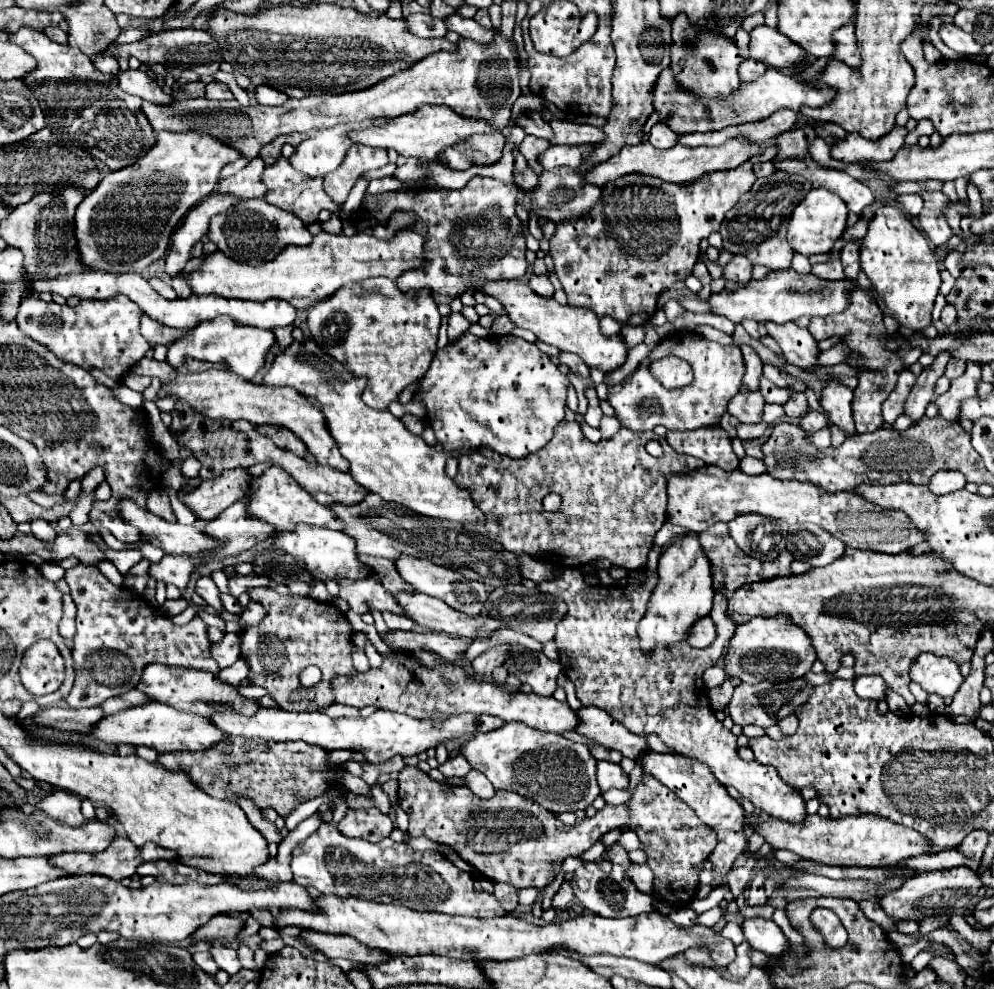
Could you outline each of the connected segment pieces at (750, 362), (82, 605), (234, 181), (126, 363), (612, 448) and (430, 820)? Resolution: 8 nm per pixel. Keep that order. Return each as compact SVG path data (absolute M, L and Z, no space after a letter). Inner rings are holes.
M742 345L740 347L742 353L744 353L744 359L746 359L746 375L744 375L744 387L748 391L758 391L760 389L760 377L762 377L762 359L758 357L758 353L750 347L750 345Z
M80 563L68 569L64 579L78 609L72 647L76 679L66 697L68 707L96 707L114 695L136 689L144 667L150 663L184 665L214 675L220 673L218 663L210 655L208 625L198 615L186 625L174 625L162 609L150 607L142 595L126 587L112 585L94 565Z
M254 157L242 171L220 181L218 193L234 195L238 201L264 197L266 185L262 183L262 171L264 171L264 161L260 157Z
M118 295L106 301L80 301L76 307L46 303L36 297L26 297L18 309L16 325L36 343L50 349L58 359L66 363L74 363L82 369L102 369L110 379L122 381L124 375L146 355L150 349L148 341L140 335L140 317L142 309L126 299L126 295Z
M562 421L554 429L554 437L542 451L536 451L522 459L510 459L490 449L460 453L458 475L454 477L454 481L470 491L474 503L486 515L484 523L468 523L464 527L482 533L490 541L500 543L506 551L530 555L556 567L582 567L596 559L608 559L616 567L622 567L626 571L638 571L646 567L648 551L654 545L654 537L666 521L666 475L690 473L704 465L706 463L702 463L700 459L676 453L664 437L658 437L652 431L634 435L634 431L626 431L626 427L622 427L612 439L590 443L588 439L584 439L576 421ZM648 439L660 441L660 445L664 447L662 459L650 457L646 453L644 445L648 443ZM550 491L562 493L562 507L554 513L546 513L542 507L542 499Z
M410 765L400 771L398 783L398 803L410 817L410 837L426 837L448 845L486 879L512 883L518 889L546 887L552 881L552 867L558 867L566 857L582 855L602 835L628 823L626 805L606 805L592 819L578 819L574 825L564 825L554 813L514 791L496 791L492 799L480 799L468 787L438 783Z

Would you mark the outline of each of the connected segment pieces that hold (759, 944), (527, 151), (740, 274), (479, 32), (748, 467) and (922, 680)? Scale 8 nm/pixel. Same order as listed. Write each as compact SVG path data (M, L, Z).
M754 917L754 919L746 919L742 923L742 929L744 929L744 935L746 935L746 941L766 953L766 955L782 955L788 947L788 939L786 935L782 933L782 929L774 923L774 921L768 921L768 919L760 919L760 917Z
M526 135L524 141L520 143L518 151L524 155L528 167L534 169L540 175L542 173L542 167L538 167L538 155L542 155L542 151L546 151L548 147L550 147L550 141L538 139L538 137L532 137L532 135Z
M736 255L726 267L724 267L724 273L722 277L726 281L740 281L740 283L746 283L750 281L750 271L752 271L752 265L746 257L742 255Z
M460 15L446 17L446 25L448 25L448 29L460 33L462 37L468 37L468 39L482 43L482 45L492 43L494 35L496 35L494 29L486 29L486 27L478 25L474 19L466 19L466 17L460 17Z
M744 457L744 459L740 461L740 469L742 469L744 473L750 473L750 475L766 473L766 465L764 465L764 461L754 459L754 457Z
M922 653L914 661L910 677L918 685L922 685L924 691L938 693L940 697L954 697L964 679L958 665L952 659L938 657L932 653Z

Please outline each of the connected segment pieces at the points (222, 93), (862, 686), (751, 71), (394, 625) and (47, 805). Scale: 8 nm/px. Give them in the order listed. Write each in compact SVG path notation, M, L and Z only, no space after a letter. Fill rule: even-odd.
M212 81L206 85L206 99L232 99L232 91L228 89L226 83Z
M864 675L864 677L858 677L854 681L854 689L856 689L858 697L884 701L886 699L886 691L890 687L886 685L886 681L880 675Z
M746 59L740 63L740 71L738 73L740 73L740 79L748 83L748 81L754 81L760 75L764 75L766 73L766 65L760 61Z
M382 611L382 617L388 625L388 629L404 629L404 631L410 631L414 627L414 623L402 615L394 615L390 611Z
M58 789L58 791L52 791L44 797L42 803L38 803L38 807L48 813L50 817L70 825L70 827L80 827L86 819L80 811L80 803L82 799L70 791L64 791L64 789Z

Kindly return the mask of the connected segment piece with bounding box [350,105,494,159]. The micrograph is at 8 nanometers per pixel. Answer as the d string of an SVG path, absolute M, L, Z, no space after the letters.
M422 105L412 113L394 117L384 127L364 129L364 131L350 131L352 143L380 147L380 149L394 149L404 157L418 157L418 159L436 159L438 151L442 151L448 145L456 145L460 141L470 139L474 133L492 133L494 129L486 121L478 119L466 119L458 113L454 113L450 107L442 105Z

